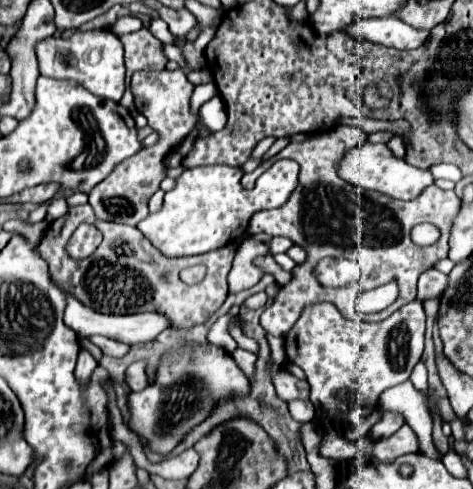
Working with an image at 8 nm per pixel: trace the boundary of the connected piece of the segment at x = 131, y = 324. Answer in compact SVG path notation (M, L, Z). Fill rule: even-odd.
M67 294L67 308L65 308L65 324L71 326L79 336L107 336L107 338L115 338L117 342L125 342L125 344L139 344L139 342L149 342L153 338L157 338L163 330L169 328L169 318L165 318L165 314L157 314L157 312L145 312L145 314L127 314L127 316L117 316L117 314L99 314L87 306L83 306L79 300L75 300L73 296Z

